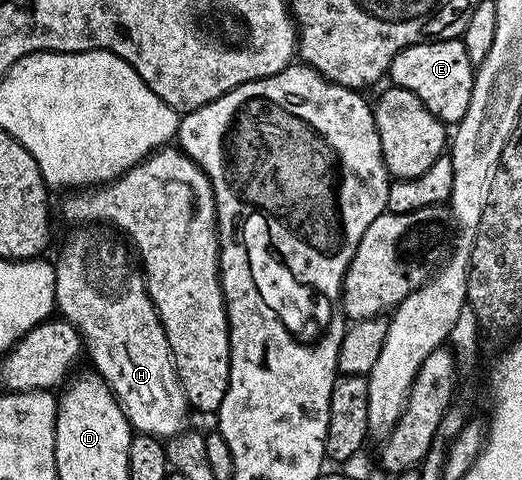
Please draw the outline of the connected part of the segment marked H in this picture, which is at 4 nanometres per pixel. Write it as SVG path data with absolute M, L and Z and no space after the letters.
M82 226L74 230L63 242L58 260L53 261L57 311L82 337L88 356L90 352L90 360L94 363L93 371L113 390L131 429L143 436L177 436L187 427L188 405L174 365L172 350L168 346L168 334L164 334L164 326L146 289L146 277L136 263L131 249L117 235L109 236L98 228L101 227Z

